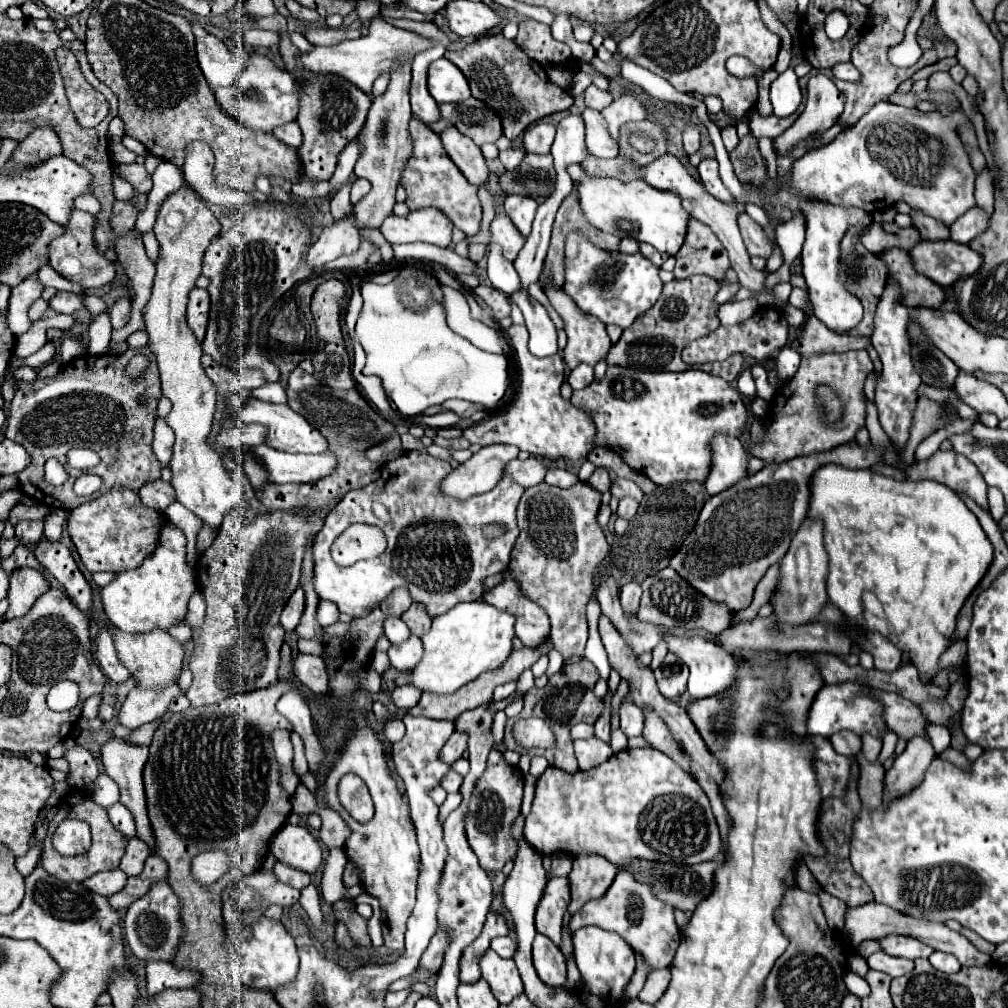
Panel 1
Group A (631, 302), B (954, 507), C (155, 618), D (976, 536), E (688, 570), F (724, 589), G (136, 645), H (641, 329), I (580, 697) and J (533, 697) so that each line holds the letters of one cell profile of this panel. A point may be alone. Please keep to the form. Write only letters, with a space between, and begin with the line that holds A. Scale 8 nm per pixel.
A
B D
C
E F
G
H
I J

